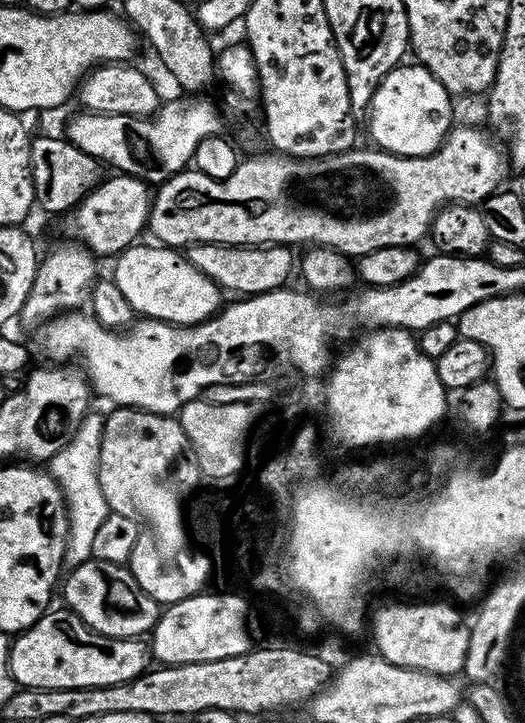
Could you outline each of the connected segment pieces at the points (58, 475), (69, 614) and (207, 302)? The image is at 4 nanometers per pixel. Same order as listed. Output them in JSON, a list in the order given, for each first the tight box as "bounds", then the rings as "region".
[{"bounds":[48,412,110,569],"region":[[[95,412],[85,416],[74,438],[68,445],[52,456],[48,462],[48,471],[60,484],[65,504],[68,508],[68,542],[64,552],[64,565],[67,569],[74,569],[92,557],[95,531],[102,526],[102,522],[110,513],[105,496],[97,478],[98,454],[101,448],[101,432],[104,429],[104,416]]]},{"bounds":[8,606,150,688],"region":[[[60,606],[57,612],[45,612],[41,620],[34,622],[34,626],[11,641],[8,668],[20,688],[114,686],[142,675],[149,667],[150,652],[145,641],[143,644],[141,640],[103,636],[78,614]]]},{"bounds":[114,243,222,324],"region":[[[137,243],[115,257],[114,281],[136,314],[166,320],[170,324],[200,324],[221,307],[222,290],[206,278],[177,249],[167,246],[147,248]]]}]

